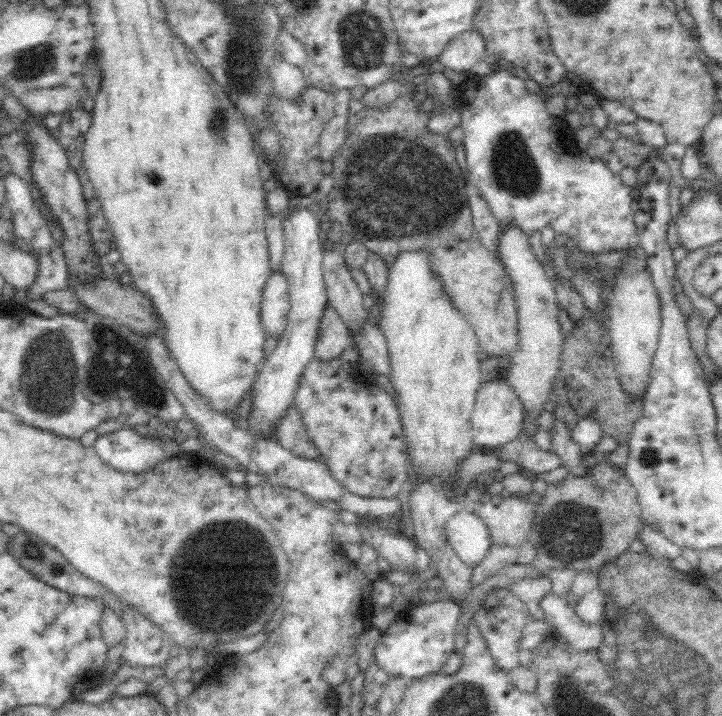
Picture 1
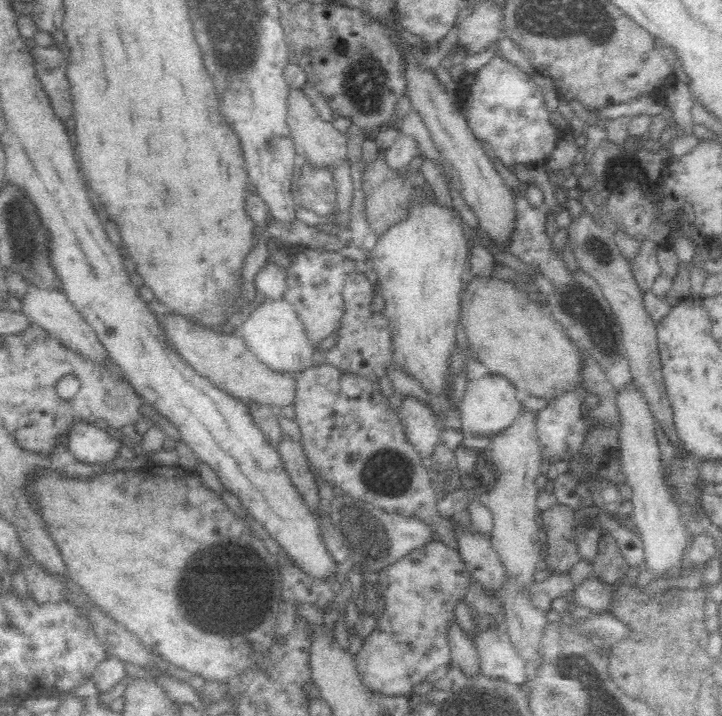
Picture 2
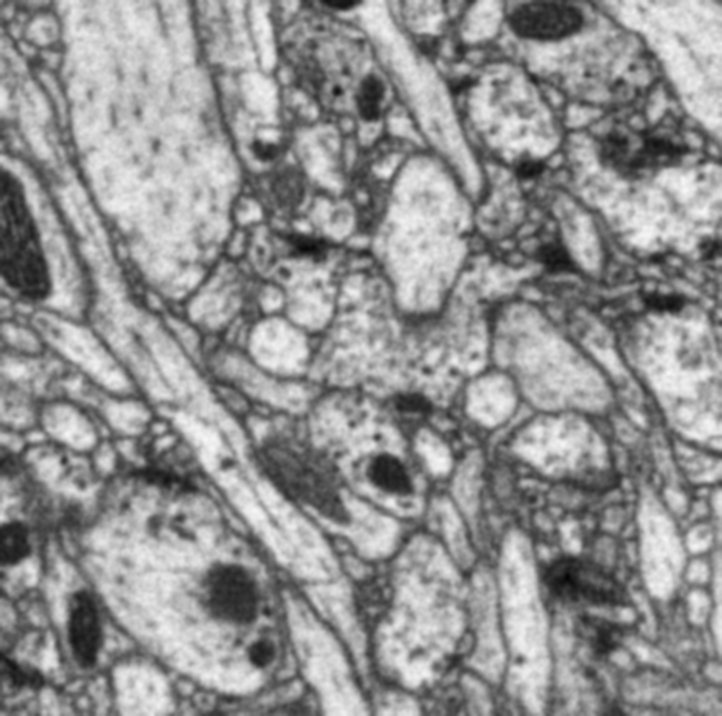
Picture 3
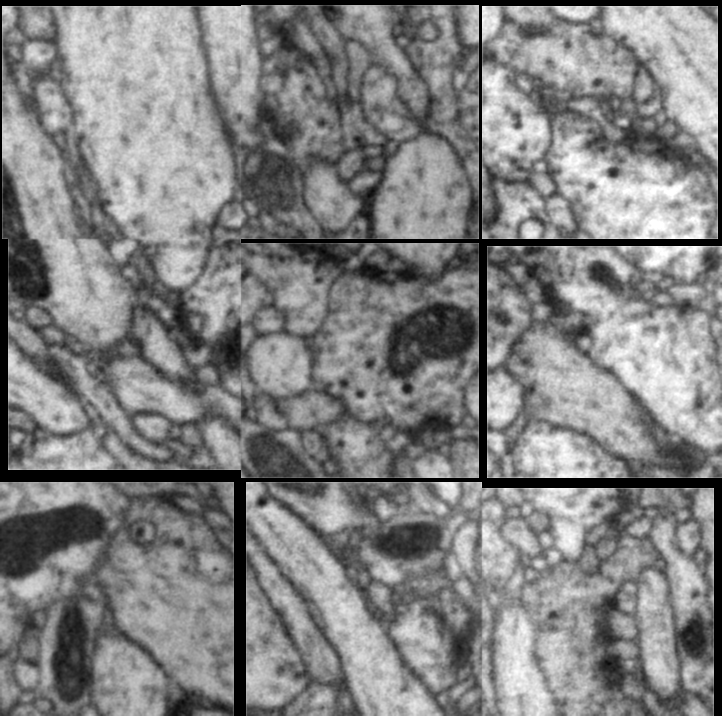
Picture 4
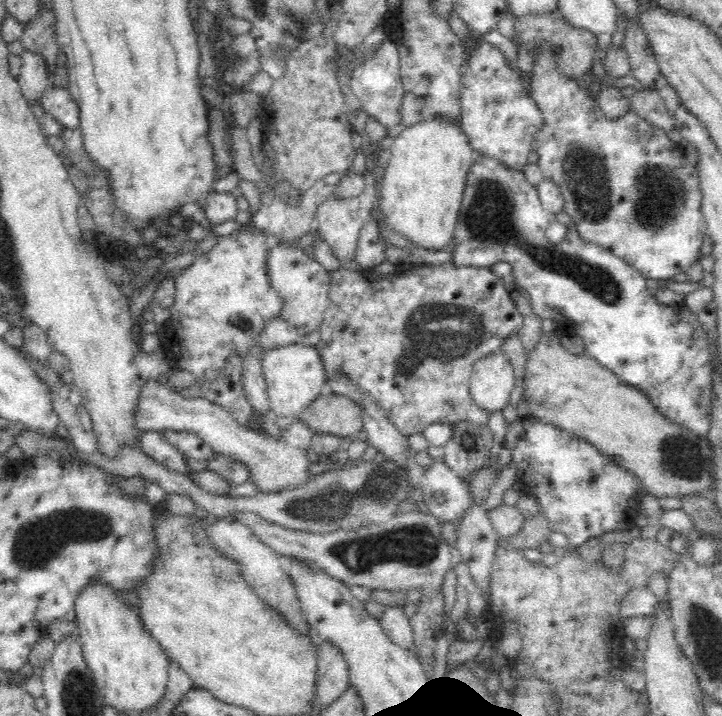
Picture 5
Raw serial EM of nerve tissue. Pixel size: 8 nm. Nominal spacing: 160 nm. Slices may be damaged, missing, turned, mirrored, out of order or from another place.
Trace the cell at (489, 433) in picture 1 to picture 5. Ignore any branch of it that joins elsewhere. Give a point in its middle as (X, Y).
(492, 382)

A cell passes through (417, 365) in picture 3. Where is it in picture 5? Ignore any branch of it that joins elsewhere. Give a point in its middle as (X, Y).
(408, 342)

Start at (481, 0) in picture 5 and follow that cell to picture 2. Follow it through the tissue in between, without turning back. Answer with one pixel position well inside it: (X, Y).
(478, 31)

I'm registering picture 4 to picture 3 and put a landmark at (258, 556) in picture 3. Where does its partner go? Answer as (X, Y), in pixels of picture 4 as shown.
(263, 560)

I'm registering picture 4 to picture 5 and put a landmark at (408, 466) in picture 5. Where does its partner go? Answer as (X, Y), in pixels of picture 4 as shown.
(405, 470)

